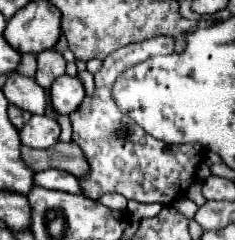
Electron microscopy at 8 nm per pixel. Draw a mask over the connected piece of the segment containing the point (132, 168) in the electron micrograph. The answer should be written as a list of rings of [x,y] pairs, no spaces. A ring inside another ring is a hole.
[[[138,44],[123,46],[102,62],[102,68],[94,74],[94,94],[86,96],[80,108],[70,114],[74,128],[72,142],[82,148],[86,162],[90,164],[88,176],[80,178],[80,188],[82,196],[90,200],[98,200],[102,194],[116,192],[142,204],[160,202],[168,206],[182,198],[194,183],[198,165],[203,160],[203,150],[198,144],[168,146],[162,140],[148,136],[140,126],[130,122],[130,118],[118,110],[112,98],[112,86],[126,68],[145,61],[134,57]]]

